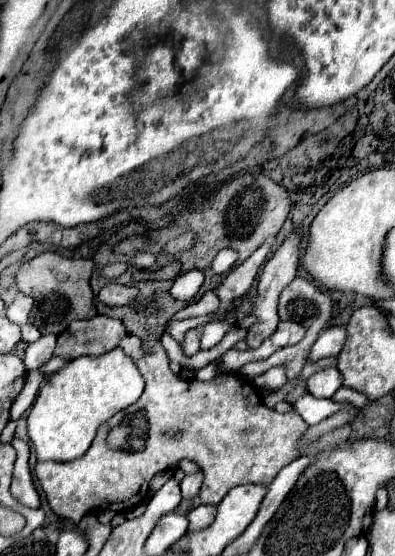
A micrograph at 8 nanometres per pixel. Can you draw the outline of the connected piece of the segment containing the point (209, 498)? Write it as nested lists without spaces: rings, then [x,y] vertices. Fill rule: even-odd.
[[[126,335],[120,341],[120,347],[136,363],[146,381],[142,397],[128,409],[108,419],[96,433],[96,439],[92,441],[92,447],[86,451],[86,455],[82,455],[74,463],[38,461],[36,465],[36,477],[48,497],[48,503],[52,511],[60,517],[80,523],[80,519],[88,511],[98,511],[108,505],[112,505],[114,511],[128,511],[130,507],[143,503],[142,501],[148,498],[150,479],[156,473],[176,467],[182,459],[194,461],[204,474],[199,492],[202,504],[218,505],[232,487],[246,483],[270,485],[272,479],[278,475],[278,471],[292,459],[308,453],[316,455],[316,451],[322,451],[330,445],[340,445],[350,437],[350,427],[342,427],[340,431],[332,431],[332,435],[324,435],[320,443],[312,443],[312,447],[298,449],[296,443],[308,429],[304,419],[296,411],[278,413],[274,409],[268,409],[260,401],[258,389],[254,389],[246,377],[242,375],[236,377],[234,373],[222,373],[216,375],[212,381],[198,381],[198,379],[186,381],[170,371],[168,355],[160,345],[160,341],[156,341],[150,353],[144,353],[142,343],[144,341],[136,335]]]

